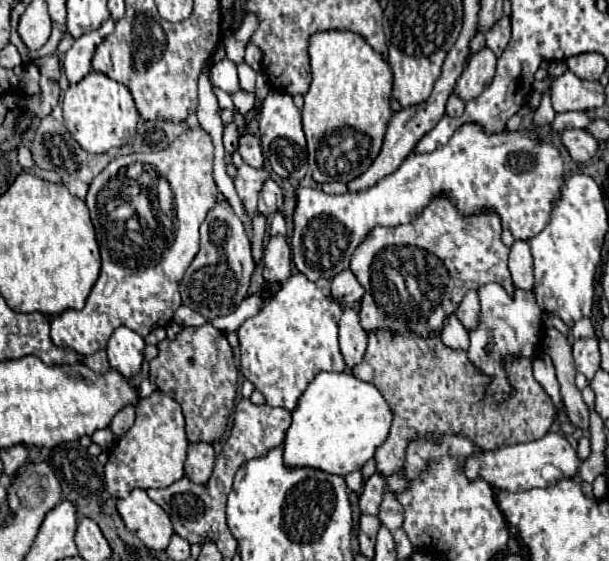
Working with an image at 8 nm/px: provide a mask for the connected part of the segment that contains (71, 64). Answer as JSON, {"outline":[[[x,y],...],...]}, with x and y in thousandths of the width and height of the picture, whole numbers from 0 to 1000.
{"outline":[[[181,32],[161,53],[131,64],[122,75],[122,82],[105,96],[102,118],[115,150],[128,150],[144,128],[151,128],[151,96],[158,82],[171,71],[171,64],[177,64],[184,53],[187,53],[187,36]]]}

